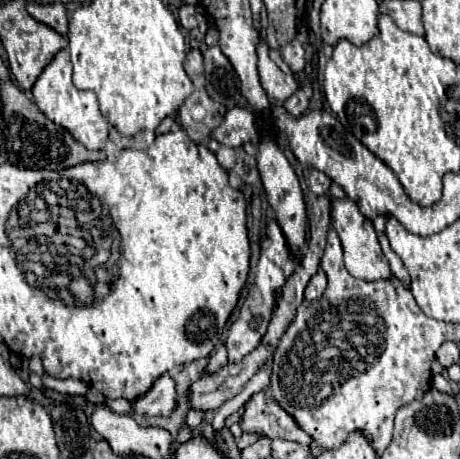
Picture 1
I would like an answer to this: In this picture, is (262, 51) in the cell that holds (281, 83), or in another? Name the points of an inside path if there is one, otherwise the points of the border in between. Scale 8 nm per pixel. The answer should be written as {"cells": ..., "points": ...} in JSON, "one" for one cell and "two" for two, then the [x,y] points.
{"cells":"one","points":[[274,74]]}

